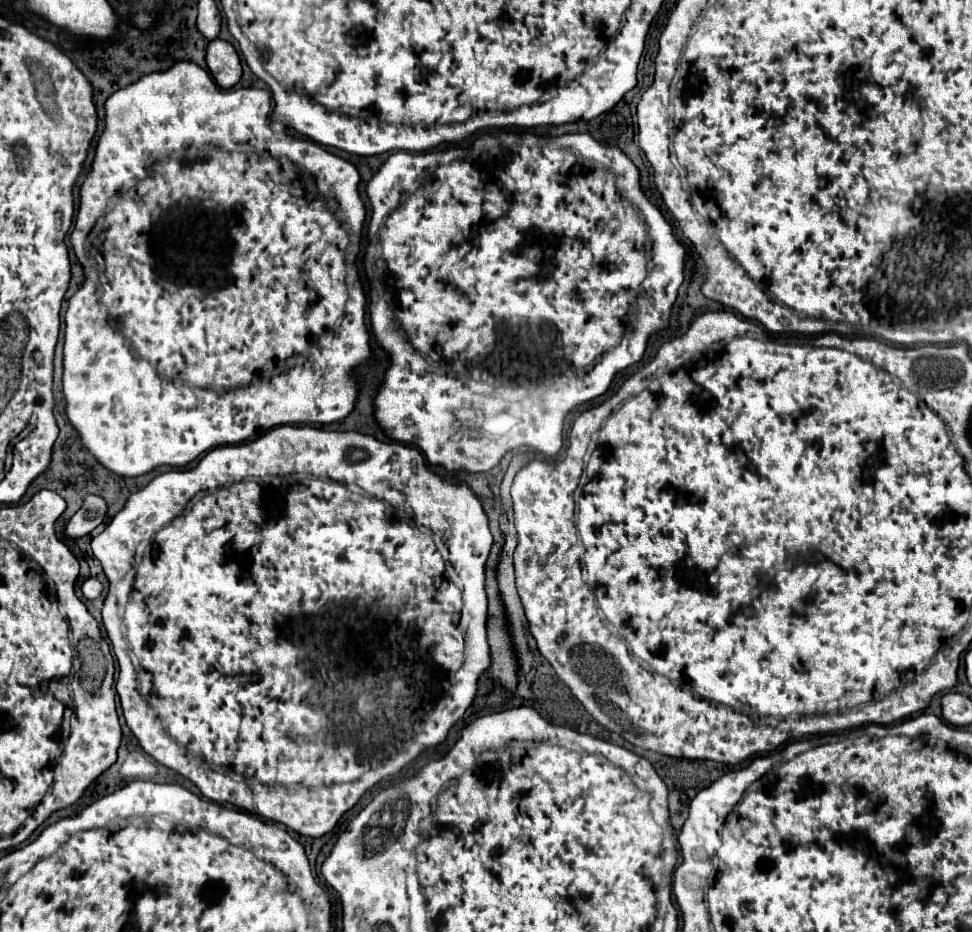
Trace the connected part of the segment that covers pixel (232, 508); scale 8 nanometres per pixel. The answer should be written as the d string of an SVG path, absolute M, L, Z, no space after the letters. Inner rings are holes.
M288 425L288 427L276 427L276 429L268 431L264 437L260 437L260 439L256 439L256 441L250 441L250 443L228 445L228 447L216 447L216 449L212 449L212 451L210 451L194 469L162 473L162 475L158 475L154 481L150 481L144 489L140 489L140 491L136 491L134 495L130 495L130 499L126 501L124 509L106 525L106 529L104 529L98 537L92 539L92 551L94 551L94 555L98 557L98 561L102 563L102 569L104 569L104 573L106 573L108 581L110 581L110 593L108 593L108 597L106 597L106 601L104 601L101 614L103 626L106 627L107 636L113 647L113 653L118 656L120 673L116 683L116 691L118 691L118 695L120 695L124 719L126 719L128 727L132 729L132 733L138 737L142 749L144 749L150 757L154 757L158 763L162 763L162 765L166 765L166 767L178 771L178 773L184 775L186 779L190 779L190 781L192 781L192 783L194 783L210 801L222 803L222 805L234 805L234 807L238 807L238 809L242 809L242 811L248 811L248 813L254 813L254 815L258 815L258 817L264 817L264 819L282 823L282 825L286 825L288 829L292 829L292 831L296 831L296 833L300 833L300 835L322 837L324 833L332 831L334 825L338 823L338 819L358 803L358 799L364 795L364 791L366 791L368 787L376 785L376 783L382 781L384 777L398 775L398 773L402 771L402 767L406 767L412 759L416 759L416 757L420 755L420 751L424 751L426 747L438 745L438 743L448 735L450 727L452 727L452 725L464 715L464 711L470 707L470 703L472 703L472 699L474 699L474 695L476 695L478 677L480 677L480 675L488 669L488 665L490 665L490 647L488 647L486 627L488 618L488 601L485 591L486 568L484 567L486 566L488 553L490 553L490 547L492 547L492 533L490 533L490 529L488 529L488 517L486 517L486 513L484 513L484 509L482 509L482 505L480 505L480 499L474 495L474 491L472 491L466 483L452 483L452 481L440 479L436 473L430 471L430 467L426 465L426 461L424 461L424 457L420 455L420 451L414 449L414 447L410 447L410 445L392 443L392 441L378 441L378 439L374 439L374 437L370 437L370 435L362 435L362 433L354 433L354 431L342 433L342 431L324 431L324 429L316 429L316 427L296 427L296 425L290 427L290 425ZM407 516L412 518L412 521L406 519ZM152 533L158 535L158 563L138 563L138 567L136 567L136 579L134 579L136 583L132 585L132 591L130 591L130 597L128 597L128 605L126 605L126 613L120 615L118 605L116 605L116 583L122 581L122 579L126 577L126 573L134 567L134 553L136 553L138 543L140 543L142 539L148 539ZM446 565L451 566L452 569L454 568L456 573L458 573L458 576L444 576L451 575L451 573L447 573L449 570L446 568ZM472 651L480 651L480 657L472 657ZM420 657L432 657L432 663L440 665L446 673L456 673L456 669L462 665L462 667L458 669L458 673L456 673L456 683L449 689L451 696L442 696L444 693L434 693L434 695L430 695L430 681L428 681L428 673L426 673L426 671L428 671L428 665L426 665L426 667L422 665L422 671L420 671ZM310 679L312 679L312 711L310 711ZM358 679L360 679L360 715L358 715ZM326 685L328 685L328 725L326 725Z

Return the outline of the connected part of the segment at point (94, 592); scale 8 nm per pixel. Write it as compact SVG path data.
M90 577L90 579L84 581L84 585L82 585L82 595L84 595L86 599L96 599L100 593L102 593L102 583L100 583L98 579Z

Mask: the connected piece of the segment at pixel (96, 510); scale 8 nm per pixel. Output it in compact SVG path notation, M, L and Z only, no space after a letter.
M86 495L84 505L68 521L66 535L78 539L78 537L84 537L84 535L92 533L104 521L106 511L108 511L108 505L106 505L106 501L102 497L98 497L98 495Z

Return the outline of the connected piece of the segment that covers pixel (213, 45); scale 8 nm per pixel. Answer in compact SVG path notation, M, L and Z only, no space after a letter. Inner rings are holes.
M222 39L210 41L206 51L206 65L222 89L232 89L242 79L242 65L236 49Z

